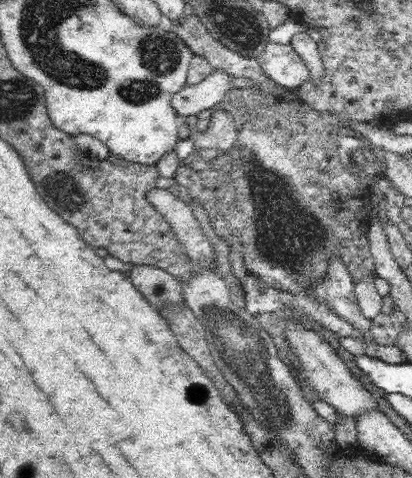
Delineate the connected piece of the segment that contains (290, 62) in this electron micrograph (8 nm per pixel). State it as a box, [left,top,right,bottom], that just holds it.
[261,40,310,90]

